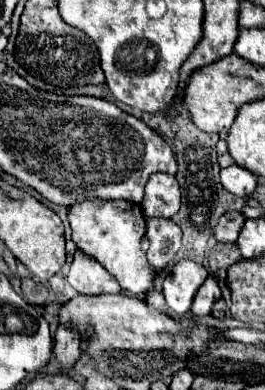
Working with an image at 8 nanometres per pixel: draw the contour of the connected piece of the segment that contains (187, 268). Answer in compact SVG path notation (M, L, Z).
M194 260L176 262L172 270L166 274L162 284L164 288L162 292L168 308L176 316L184 316L190 310L196 290L206 278L208 278L208 270L202 264L196 264Z

